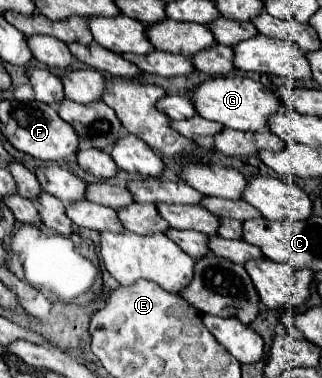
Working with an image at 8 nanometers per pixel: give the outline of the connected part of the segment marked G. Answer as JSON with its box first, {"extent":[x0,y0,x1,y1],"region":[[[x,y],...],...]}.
{"extent":[186,75,282,131],"region":[[[238,75],[210,77],[200,85],[196,85],[192,91],[188,91],[186,95],[194,101],[192,105],[196,107],[196,113],[200,117],[218,121],[224,127],[238,129],[238,131],[260,131],[268,125],[268,117],[282,109],[282,101],[270,89],[266,89],[258,81],[252,81],[248,77],[238,77]]]}

